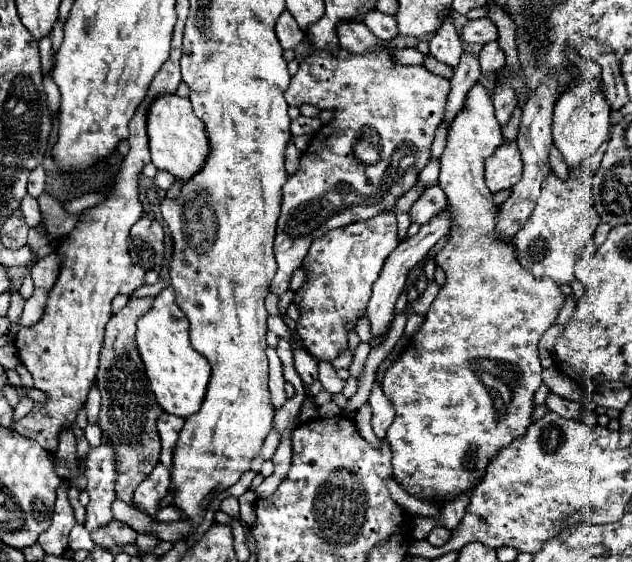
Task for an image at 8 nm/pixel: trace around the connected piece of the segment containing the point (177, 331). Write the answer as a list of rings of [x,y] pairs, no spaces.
[[[168,285],[154,301],[154,307],[138,319],[138,351],[146,367],[150,389],[158,405],[182,419],[200,411],[206,385],[210,381],[210,363],[200,355],[188,339],[188,319],[176,303],[176,291]]]

